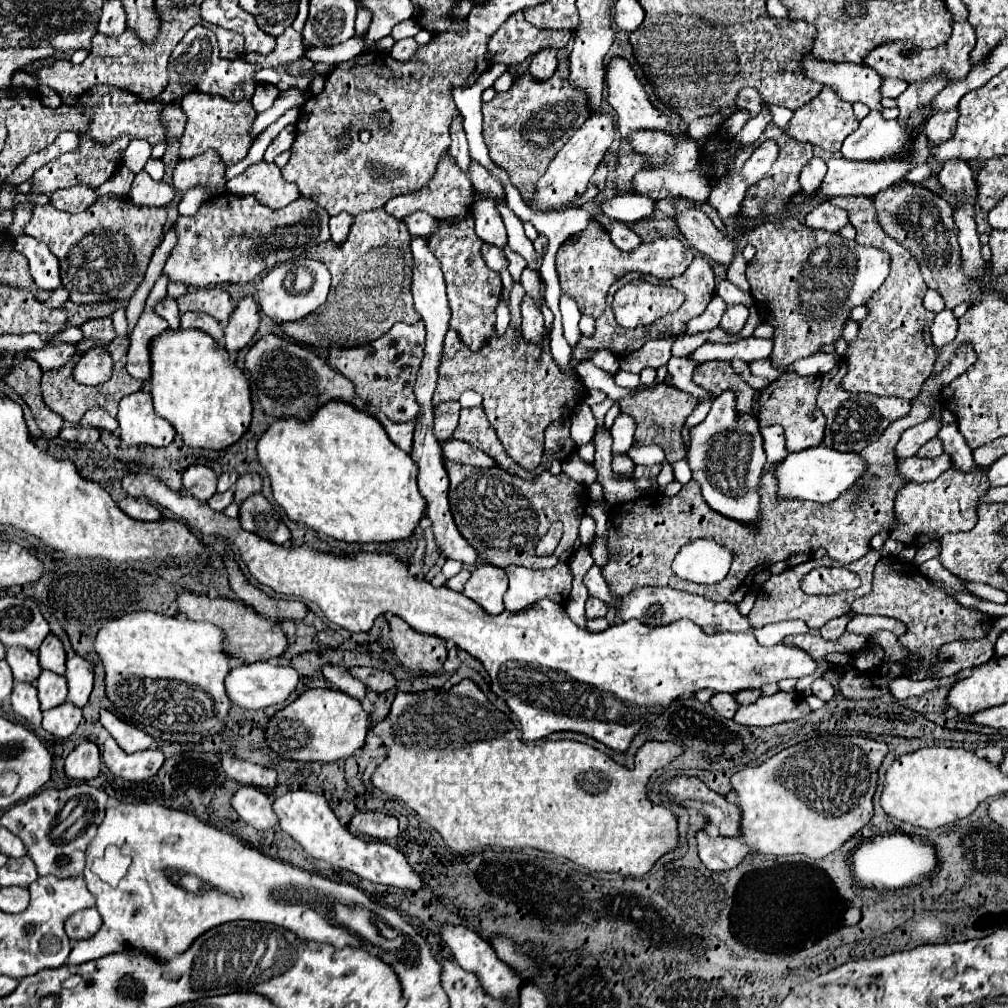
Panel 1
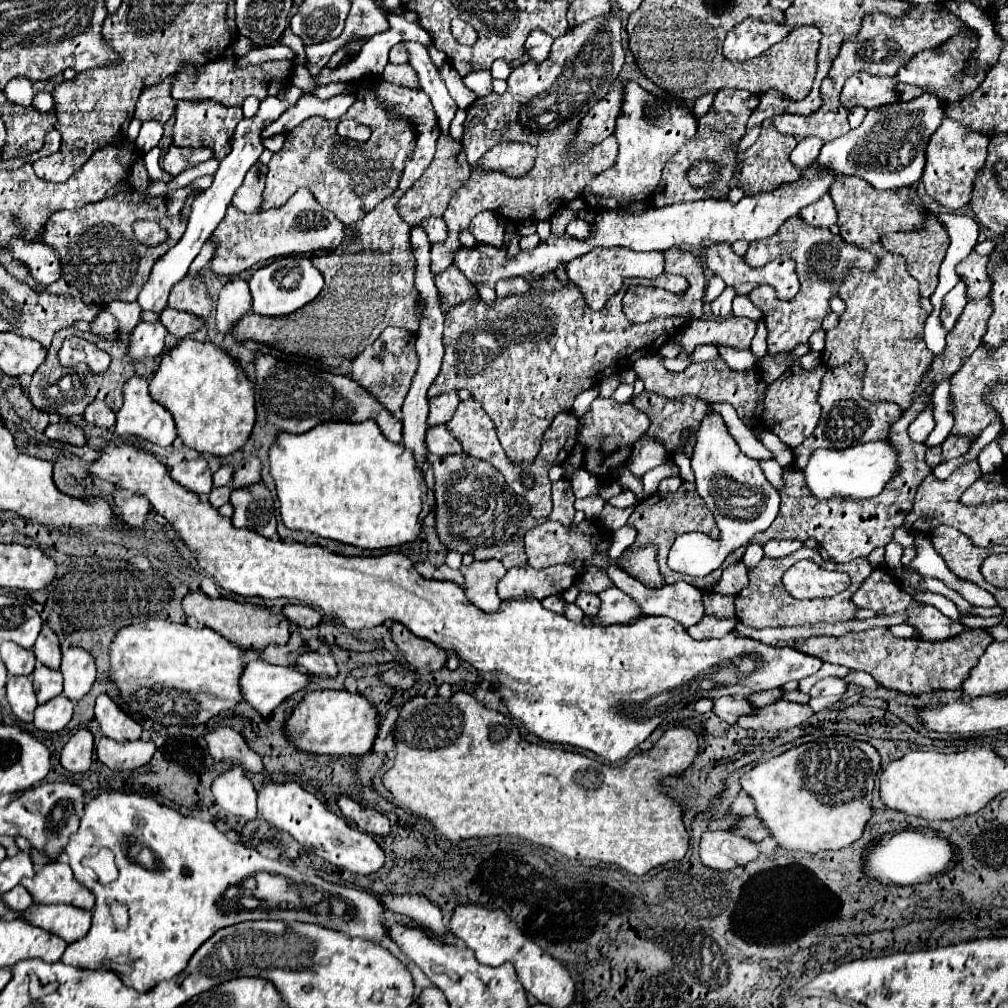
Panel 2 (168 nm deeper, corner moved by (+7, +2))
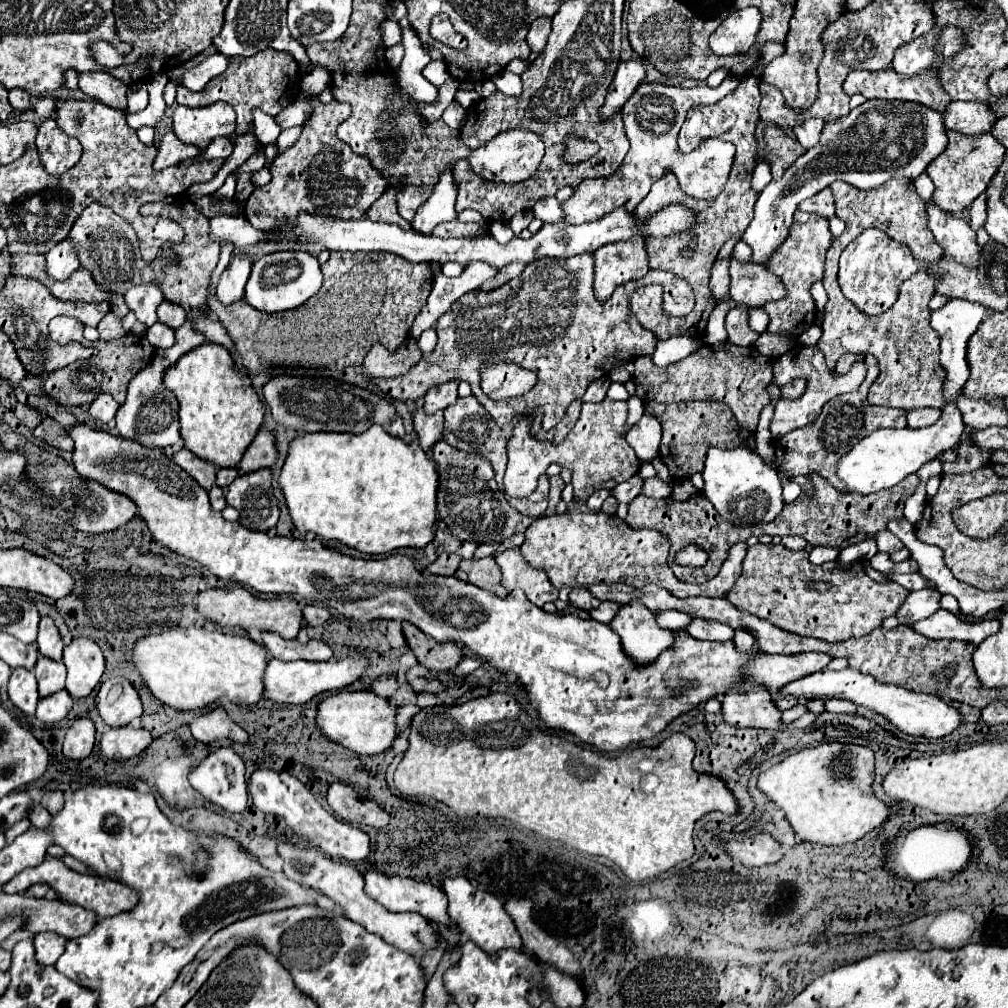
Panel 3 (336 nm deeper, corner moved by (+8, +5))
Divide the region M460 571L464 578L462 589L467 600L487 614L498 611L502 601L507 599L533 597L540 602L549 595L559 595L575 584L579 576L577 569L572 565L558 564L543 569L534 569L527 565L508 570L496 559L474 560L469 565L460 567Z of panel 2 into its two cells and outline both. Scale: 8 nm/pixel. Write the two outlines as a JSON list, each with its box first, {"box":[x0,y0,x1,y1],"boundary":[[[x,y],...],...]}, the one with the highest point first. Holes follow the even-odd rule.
[{"box":[460,559,507,614],"boundary":[[[496,559],[474,560],[469,565],[460,567],[464,578],[462,589],[467,600],[487,614],[498,611],[502,603],[498,597],[498,584],[507,570]]]},{"box":[498,564,579,602],"boundary":[[[558,564],[543,569],[527,565],[507,570],[498,584],[498,597],[502,601],[511,598],[533,597],[539,602],[549,595],[559,595],[575,584],[579,574],[575,567]]]}]

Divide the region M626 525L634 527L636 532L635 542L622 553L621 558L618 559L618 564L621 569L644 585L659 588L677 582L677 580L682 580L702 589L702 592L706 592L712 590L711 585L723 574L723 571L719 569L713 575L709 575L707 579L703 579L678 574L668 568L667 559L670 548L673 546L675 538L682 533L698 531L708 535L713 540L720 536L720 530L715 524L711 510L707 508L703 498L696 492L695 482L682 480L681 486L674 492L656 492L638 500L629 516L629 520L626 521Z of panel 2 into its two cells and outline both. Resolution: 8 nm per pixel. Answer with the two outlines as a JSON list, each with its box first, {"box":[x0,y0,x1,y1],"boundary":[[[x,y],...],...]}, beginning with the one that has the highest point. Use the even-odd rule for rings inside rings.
[{"box":[626,480,723,592],"boundary":[[[682,480],[681,486],[674,492],[656,492],[653,495],[645,496],[642,500],[638,500],[634,505],[633,512],[629,516],[629,520],[626,521],[626,525],[634,527],[636,532],[635,542],[626,550],[633,551],[636,548],[645,548],[648,545],[656,548],[656,560],[665,584],[682,580],[702,589],[702,592],[706,592],[712,590],[711,585],[723,574],[723,571],[719,569],[713,575],[709,575],[707,579],[703,579],[678,574],[676,571],[668,568],[667,559],[670,548],[673,546],[675,538],[679,537],[682,533],[698,531],[708,535],[713,540],[718,539],[720,536],[720,530],[715,524],[711,510],[707,508],[707,504],[705,504],[703,498],[696,492],[695,482]]]},{"box":[618,545,666,588],"boundary":[[[652,545],[636,548],[633,551],[625,550],[618,559],[618,564],[621,569],[644,585],[659,588],[666,584],[659,571],[656,555],[656,548],[653,548]]]}]

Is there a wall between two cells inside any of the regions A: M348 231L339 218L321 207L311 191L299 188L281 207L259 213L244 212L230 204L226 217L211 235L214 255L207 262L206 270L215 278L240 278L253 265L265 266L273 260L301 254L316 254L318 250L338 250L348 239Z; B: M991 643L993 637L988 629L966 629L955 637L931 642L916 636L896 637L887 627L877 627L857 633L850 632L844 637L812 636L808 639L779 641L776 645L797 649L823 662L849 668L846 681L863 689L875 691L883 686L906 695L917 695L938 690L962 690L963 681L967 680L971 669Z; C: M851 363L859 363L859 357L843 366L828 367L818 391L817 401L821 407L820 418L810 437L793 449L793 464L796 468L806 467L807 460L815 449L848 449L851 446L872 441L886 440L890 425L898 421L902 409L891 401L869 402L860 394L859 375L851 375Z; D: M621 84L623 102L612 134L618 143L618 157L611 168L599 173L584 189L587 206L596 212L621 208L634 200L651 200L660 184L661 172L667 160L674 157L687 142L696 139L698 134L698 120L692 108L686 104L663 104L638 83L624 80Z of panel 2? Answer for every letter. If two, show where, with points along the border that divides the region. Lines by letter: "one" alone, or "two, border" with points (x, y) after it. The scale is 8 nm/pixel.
A: one
B: two, border (850, 670), (864, 670), (882, 685)
C: one
D: one

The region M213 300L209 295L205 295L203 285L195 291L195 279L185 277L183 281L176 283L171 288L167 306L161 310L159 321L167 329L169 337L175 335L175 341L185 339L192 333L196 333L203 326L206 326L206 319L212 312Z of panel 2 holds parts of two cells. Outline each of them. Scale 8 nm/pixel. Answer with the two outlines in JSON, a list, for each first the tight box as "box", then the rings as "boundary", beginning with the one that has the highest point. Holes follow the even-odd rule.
[{"box":[167,277,213,320],"boundary":[[[185,277],[171,288],[167,307],[186,313],[193,313],[196,317],[206,320],[212,312],[213,300],[205,295],[203,285],[195,291],[195,279]]]},{"box":[159,306,206,341],"boundary":[[[167,306],[161,310],[159,321],[167,329],[169,337],[172,338],[175,335],[175,341],[185,339],[206,326],[206,321],[201,317],[196,317],[193,313],[170,309]]]}]

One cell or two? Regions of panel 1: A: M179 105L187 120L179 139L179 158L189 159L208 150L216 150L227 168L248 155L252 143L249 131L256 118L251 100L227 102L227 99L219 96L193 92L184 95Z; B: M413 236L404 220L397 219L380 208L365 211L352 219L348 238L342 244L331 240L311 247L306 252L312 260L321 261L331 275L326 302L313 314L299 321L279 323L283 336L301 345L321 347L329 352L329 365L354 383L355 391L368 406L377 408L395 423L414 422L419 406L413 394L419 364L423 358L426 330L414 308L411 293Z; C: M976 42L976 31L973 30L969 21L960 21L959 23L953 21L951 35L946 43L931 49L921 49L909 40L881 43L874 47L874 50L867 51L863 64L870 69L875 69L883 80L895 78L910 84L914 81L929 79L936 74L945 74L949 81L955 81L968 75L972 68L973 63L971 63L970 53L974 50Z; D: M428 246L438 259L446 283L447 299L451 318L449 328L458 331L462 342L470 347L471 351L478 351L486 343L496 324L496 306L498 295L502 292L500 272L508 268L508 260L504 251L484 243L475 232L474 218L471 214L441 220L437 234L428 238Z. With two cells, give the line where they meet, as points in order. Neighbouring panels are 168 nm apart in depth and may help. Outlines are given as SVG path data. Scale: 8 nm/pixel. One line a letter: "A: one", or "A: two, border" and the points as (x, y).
A: one
B: two, border (421, 320), (412, 324), (398, 321), (370, 342), (351, 347), (330, 347), (327, 350)
C: one
D: two, border (484, 243), (480, 248), (482, 258), (490, 268), (498, 273)

